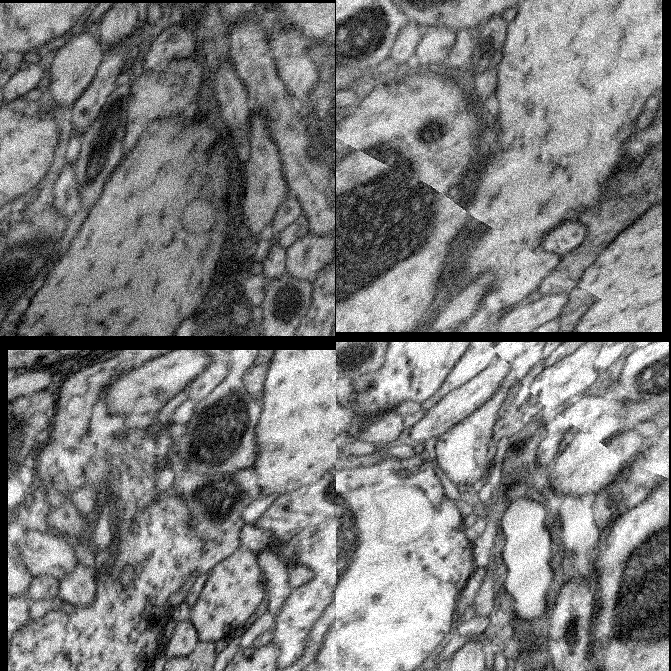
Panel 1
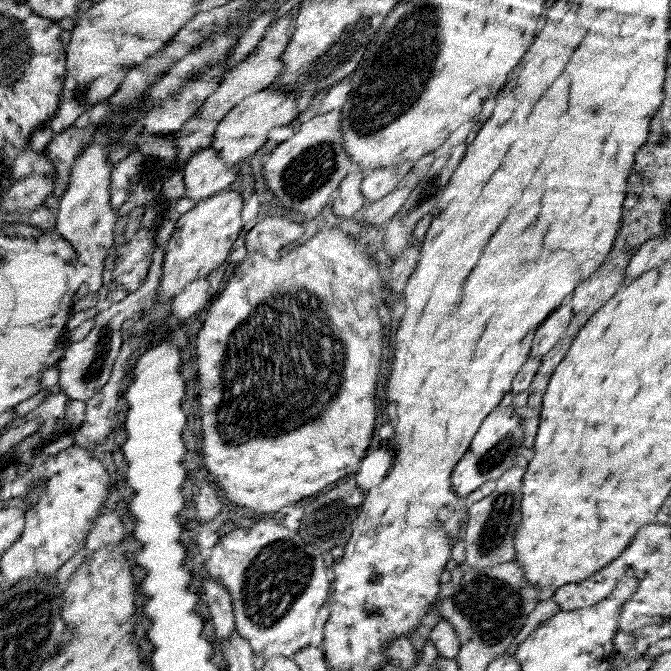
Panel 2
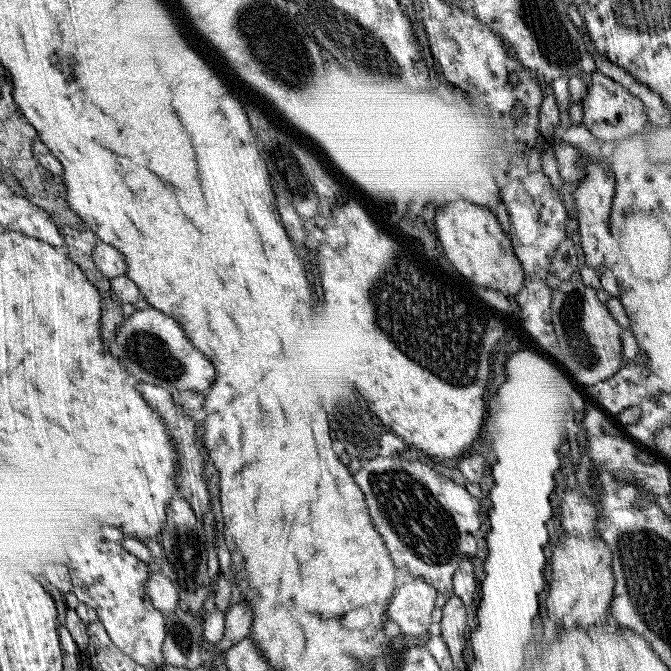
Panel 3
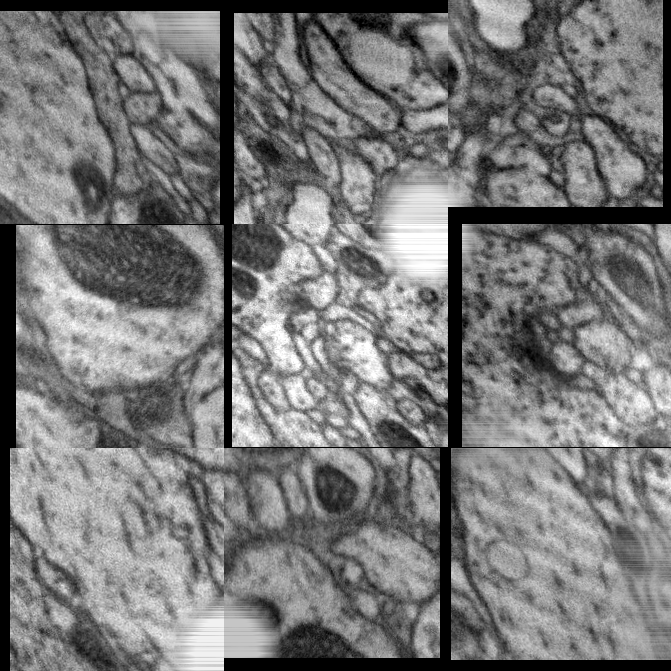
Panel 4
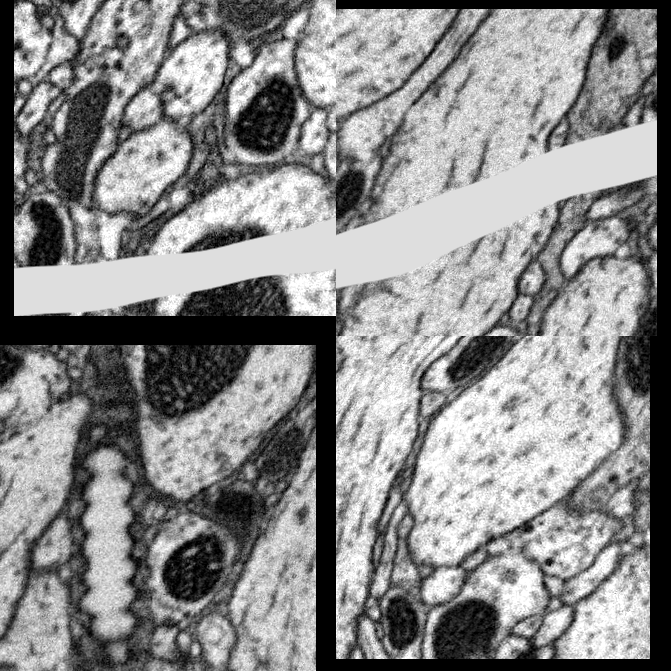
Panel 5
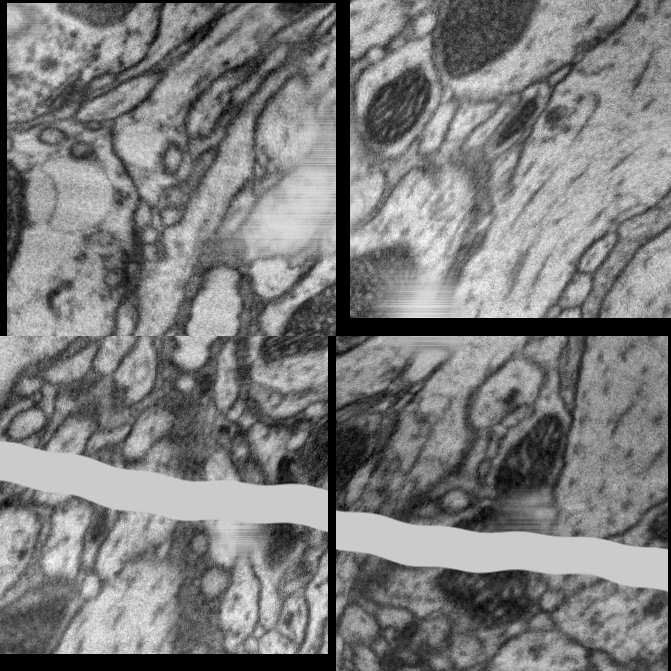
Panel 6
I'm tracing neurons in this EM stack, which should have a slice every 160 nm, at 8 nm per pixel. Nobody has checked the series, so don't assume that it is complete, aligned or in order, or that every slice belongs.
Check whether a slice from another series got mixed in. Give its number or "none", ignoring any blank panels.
none

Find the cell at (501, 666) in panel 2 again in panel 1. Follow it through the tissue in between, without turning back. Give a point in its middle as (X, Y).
(184, 638)

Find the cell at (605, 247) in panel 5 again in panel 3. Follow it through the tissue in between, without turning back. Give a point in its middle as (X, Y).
(17, 213)

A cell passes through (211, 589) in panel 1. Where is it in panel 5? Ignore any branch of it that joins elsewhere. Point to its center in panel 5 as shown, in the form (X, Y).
(461, 634)

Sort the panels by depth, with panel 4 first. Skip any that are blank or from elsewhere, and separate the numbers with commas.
4, 1, 6, 2, 3, 5

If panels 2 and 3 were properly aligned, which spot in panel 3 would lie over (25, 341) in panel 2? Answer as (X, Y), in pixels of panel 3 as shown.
(645, 312)

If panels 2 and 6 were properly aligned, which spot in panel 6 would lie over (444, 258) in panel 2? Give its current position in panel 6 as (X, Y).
(512, 195)

